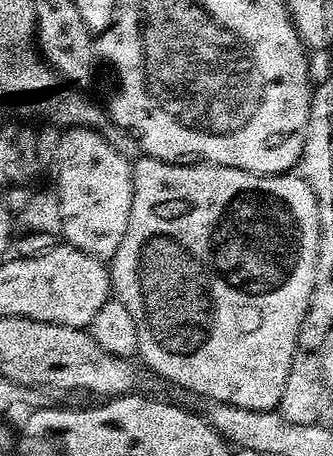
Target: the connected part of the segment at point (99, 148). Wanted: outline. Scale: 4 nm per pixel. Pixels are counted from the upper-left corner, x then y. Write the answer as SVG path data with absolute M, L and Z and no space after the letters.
M69 126L61 132L61 141L57 147L55 175L59 194L59 214L63 218L61 236L64 243L96 256L98 260L112 261L114 254L119 250L119 242L123 242L123 234L131 218L131 202L133 201L131 161L123 158L123 154L119 154L119 150L115 150L115 146L111 146L107 138L103 138L103 134L99 134L93 128Z

